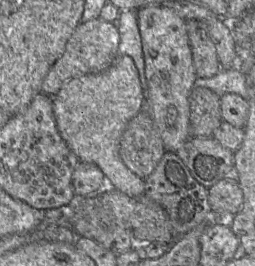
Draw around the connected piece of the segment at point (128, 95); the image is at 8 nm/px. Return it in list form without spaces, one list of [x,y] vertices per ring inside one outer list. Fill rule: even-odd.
[[[118,55],[106,70],[67,81],[52,97],[52,101],[58,131],[79,161],[96,164],[106,177],[106,188],[113,188],[133,197],[144,195],[145,181],[133,173],[120,157],[122,135],[128,123],[145,107],[145,96],[134,60],[128,55]]]

